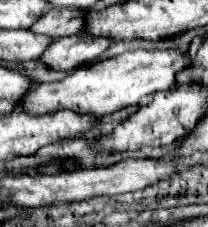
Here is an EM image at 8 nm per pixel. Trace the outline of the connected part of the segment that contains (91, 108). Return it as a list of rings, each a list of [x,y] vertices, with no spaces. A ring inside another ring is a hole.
[[[170,49],[170,51],[128,51],[112,59],[104,59],[92,65],[78,67],[70,71],[64,79],[52,81],[52,83],[40,83],[34,85],[28,91],[28,97],[24,97],[24,111],[30,115],[42,115],[52,113],[60,109],[72,109],[74,113],[88,113],[88,115],[108,115],[122,107],[140,105],[140,101],[146,99],[146,95],[152,95],[156,91],[166,91],[176,85],[176,73],[182,71],[188,65],[188,55]]]

